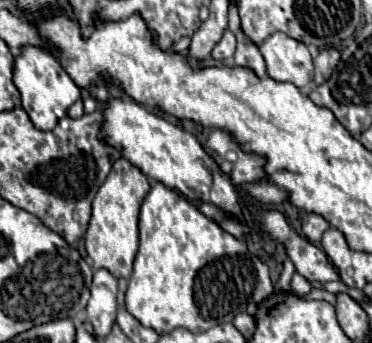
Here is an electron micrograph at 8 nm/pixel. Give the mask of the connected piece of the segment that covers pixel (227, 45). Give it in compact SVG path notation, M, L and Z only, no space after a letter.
M225 30L225 34L223 34L221 42L219 42L219 44L213 48L213 52L211 52L213 60L219 60L219 62L229 62L229 60L233 58L235 44L237 44L235 34L233 34L231 30Z

